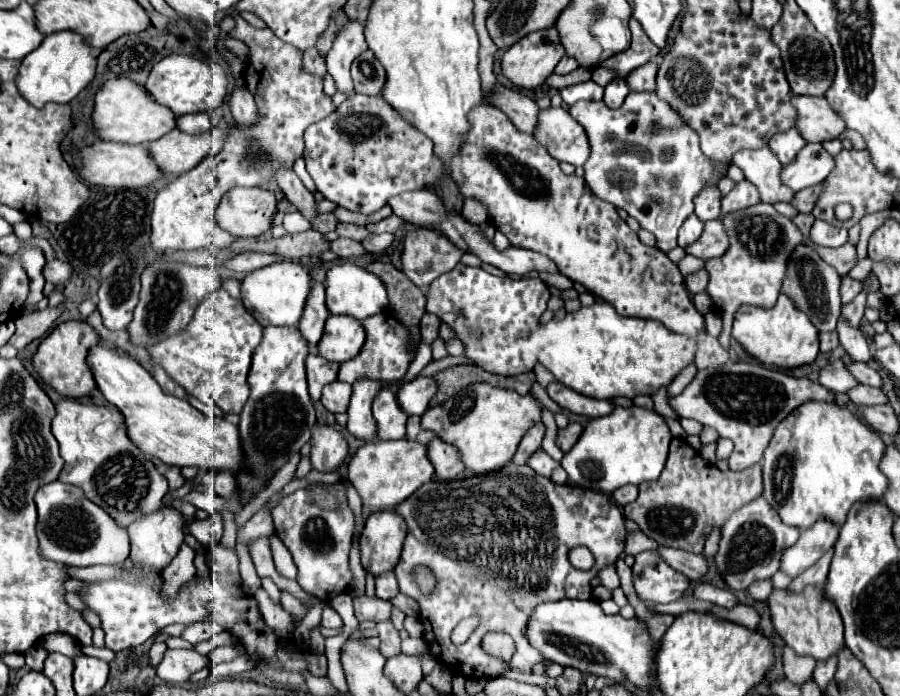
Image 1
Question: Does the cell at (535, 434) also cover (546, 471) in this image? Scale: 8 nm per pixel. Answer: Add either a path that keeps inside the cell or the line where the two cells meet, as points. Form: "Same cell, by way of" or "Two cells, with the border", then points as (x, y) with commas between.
Two cells, with the border (527, 465), (528, 460), (532, 457), (532, 454), (535, 454), (538, 450), (541, 449)

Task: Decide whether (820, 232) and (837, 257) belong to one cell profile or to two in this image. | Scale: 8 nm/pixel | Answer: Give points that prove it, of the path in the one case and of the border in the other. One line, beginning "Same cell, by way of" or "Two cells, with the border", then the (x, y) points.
Two cells, with the border (809, 240), (812, 241), (814, 244), (818, 244), (818, 246), (825, 247), (840, 247), (844, 244), (849, 243)

